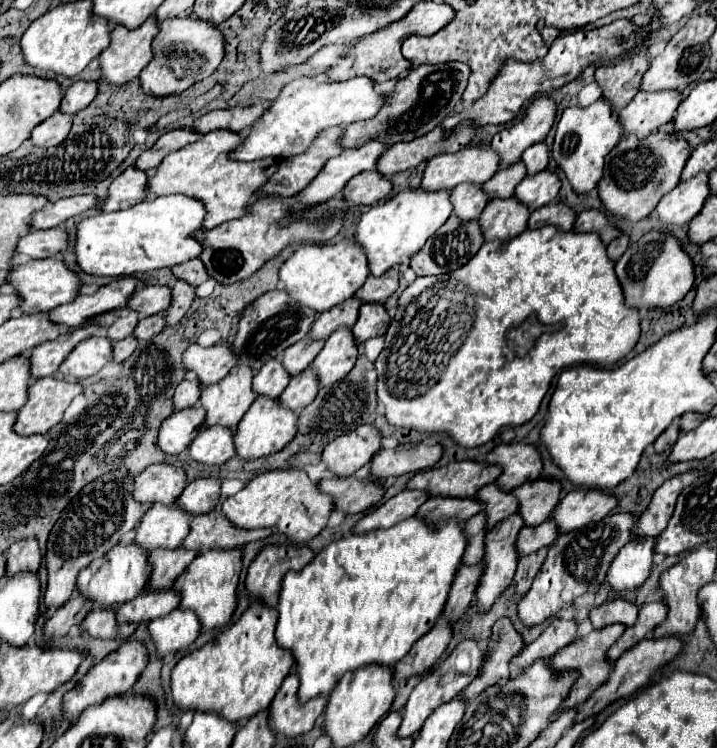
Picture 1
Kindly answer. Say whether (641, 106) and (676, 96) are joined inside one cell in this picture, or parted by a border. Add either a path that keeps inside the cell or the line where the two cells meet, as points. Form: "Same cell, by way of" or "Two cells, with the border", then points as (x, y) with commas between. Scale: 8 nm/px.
Same cell, by way of (658, 103)

